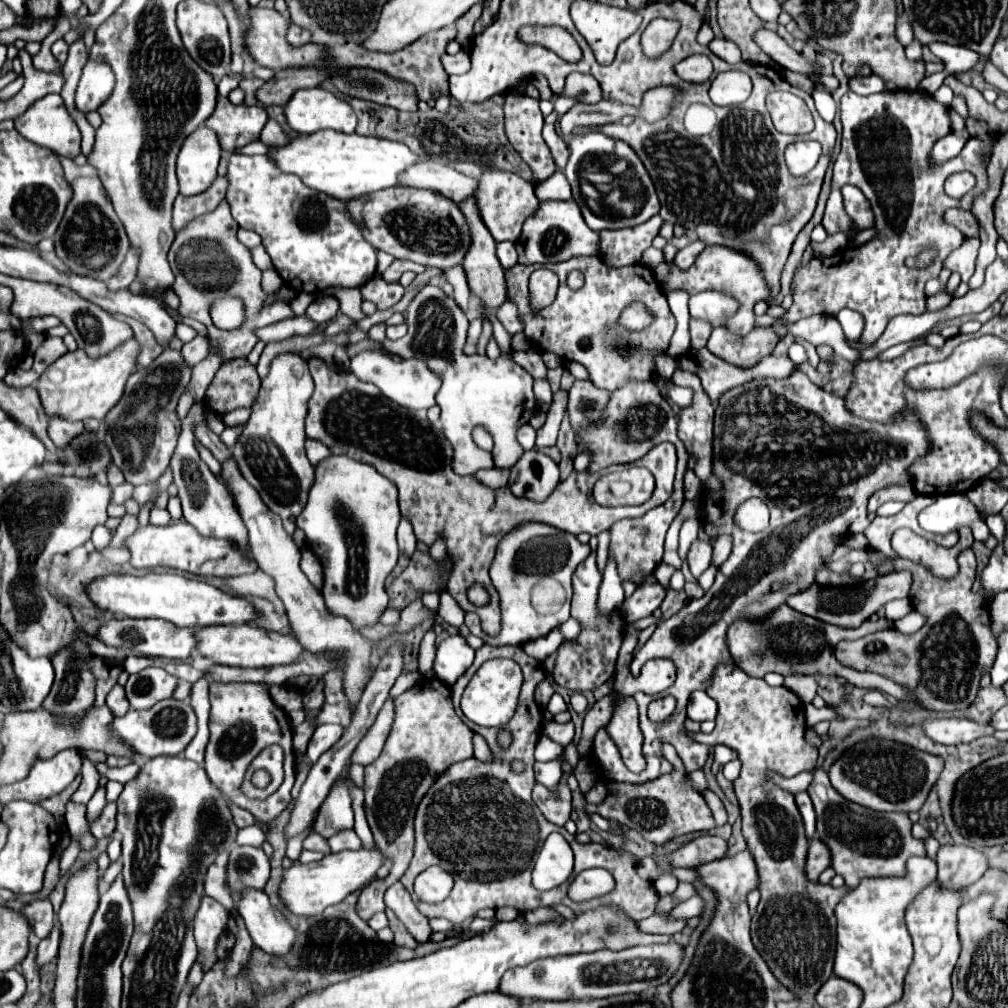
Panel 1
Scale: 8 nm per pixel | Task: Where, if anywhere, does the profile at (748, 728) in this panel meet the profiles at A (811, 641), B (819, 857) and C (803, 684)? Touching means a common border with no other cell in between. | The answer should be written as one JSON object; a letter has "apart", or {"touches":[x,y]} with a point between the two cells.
{"A":{"touches":[745,671]},"B":{"touches":[805,865]},"C":{"touches":[794,693]}}

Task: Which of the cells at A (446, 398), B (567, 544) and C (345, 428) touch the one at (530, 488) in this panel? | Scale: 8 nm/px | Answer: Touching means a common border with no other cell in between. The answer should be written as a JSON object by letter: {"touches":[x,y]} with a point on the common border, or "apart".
{"A":{"touches":[517,459]},"B":"apart","C":{"touches":[529,497]}}

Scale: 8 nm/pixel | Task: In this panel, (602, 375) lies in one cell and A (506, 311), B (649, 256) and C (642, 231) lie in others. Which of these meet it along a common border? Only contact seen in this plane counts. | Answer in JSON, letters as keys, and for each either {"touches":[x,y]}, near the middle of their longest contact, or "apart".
{"A":{"touches":[518,312]},"B":{"touches":[645,265]},"C":{"touches":[615,266]}}

